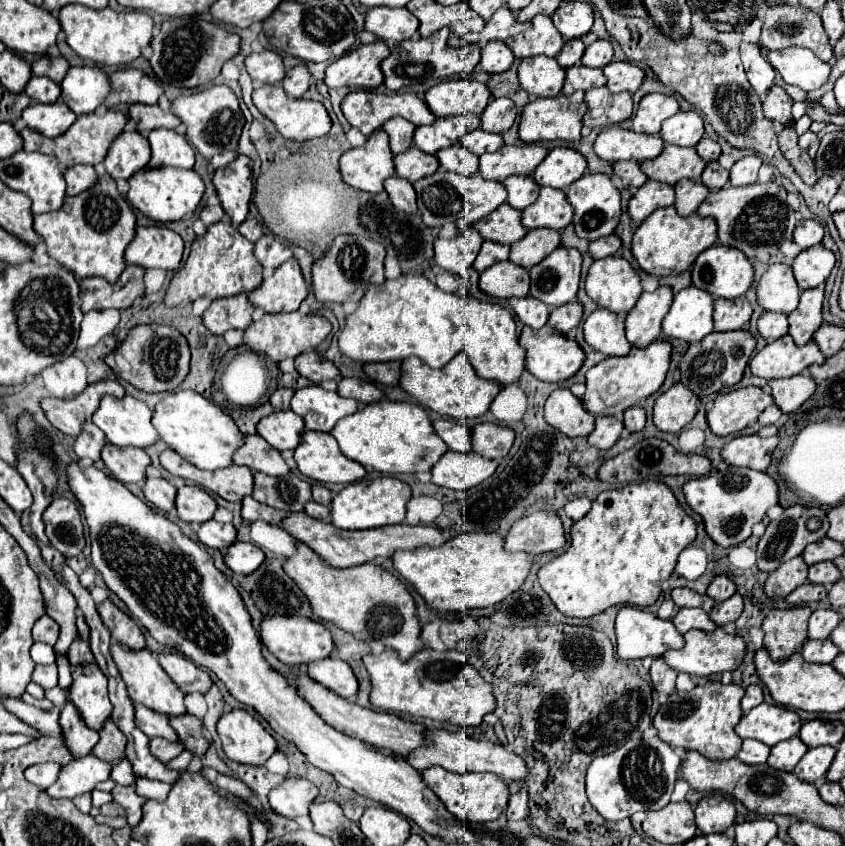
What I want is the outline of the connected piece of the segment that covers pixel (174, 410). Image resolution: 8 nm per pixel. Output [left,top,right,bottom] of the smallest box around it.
[153,391,245,471]

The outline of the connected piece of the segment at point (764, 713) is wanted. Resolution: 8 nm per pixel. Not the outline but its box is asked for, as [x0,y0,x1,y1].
[735,703,801,747]

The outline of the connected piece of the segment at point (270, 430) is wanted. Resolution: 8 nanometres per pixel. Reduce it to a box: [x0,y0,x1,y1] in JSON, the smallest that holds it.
[257,409,305,451]

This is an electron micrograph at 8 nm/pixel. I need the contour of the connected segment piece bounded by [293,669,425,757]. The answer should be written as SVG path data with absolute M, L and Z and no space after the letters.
M301 669L299 671L299 681L293 683L299 693L307 699L307 703L331 725L335 727L337 731L345 733L345 735L351 735L363 743L369 743L377 749L389 749L393 751L395 755L401 755L401 757L407 757L407 751L413 751L415 747L419 747L419 743L423 743L423 725L419 723L411 723L407 719L401 719L393 713L383 713L383 711L375 711L375 709L365 709L365 707L359 707L357 703L349 701L349 699L343 699L339 697L337 693L329 691L327 687L315 683L313 679L309 679L305 675L305 671Z

